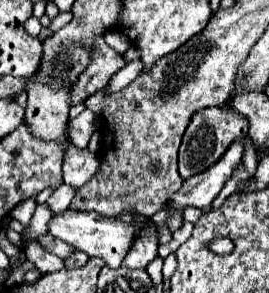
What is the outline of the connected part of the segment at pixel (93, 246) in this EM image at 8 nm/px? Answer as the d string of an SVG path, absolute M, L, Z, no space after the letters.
M65 210L59 214L53 214L49 220L49 234L55 238L61 238L63 242L71 244L77 250L83 250L89 256L103 258L107 266L119 268L121 260L125 258L127 250L133 242L133 228L117 218L105 218L97 212L79 212L79 210Z

